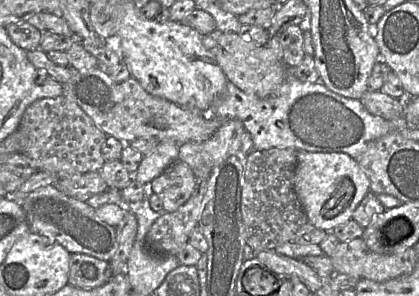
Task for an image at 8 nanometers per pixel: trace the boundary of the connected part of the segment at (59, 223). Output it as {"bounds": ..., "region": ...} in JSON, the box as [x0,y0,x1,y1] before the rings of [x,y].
{"bounds":[21,185,118,262],"region":[[[55,185],[40,187],[21,200],[31,232],[58,243],[72,253],[83,253],[110,262],[118,244],[115,228],[101,220],[93,207],[62,193]]]}

